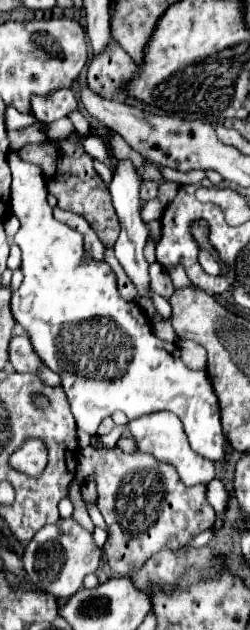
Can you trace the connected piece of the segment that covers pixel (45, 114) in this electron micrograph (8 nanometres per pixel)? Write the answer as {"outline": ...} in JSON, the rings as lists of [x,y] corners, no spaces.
{"outline":[[[60,89],[50,97],[32,97],[32,113],[44,123],[68,117],[72,111],[78,111],[78,101],[70,89]]]}

